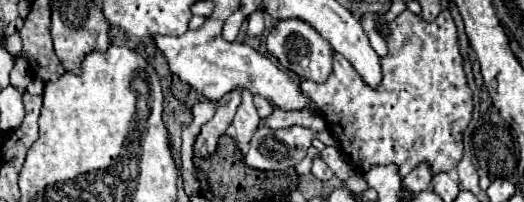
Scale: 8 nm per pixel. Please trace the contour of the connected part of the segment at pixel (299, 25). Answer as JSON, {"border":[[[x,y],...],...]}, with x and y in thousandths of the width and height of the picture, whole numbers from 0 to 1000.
{"border":[[[569,89],[534,99],[508,188],[511,267],[523,277],[538,337],[557,347],[573,396],[595,396],[595,406],[622,406],[634,366],[634,228],[622,188],[611,178],[588,109]]]}

